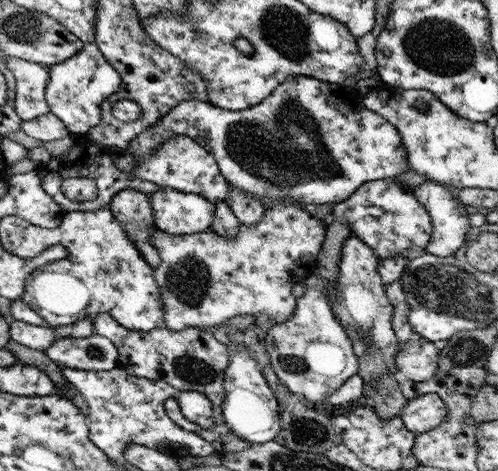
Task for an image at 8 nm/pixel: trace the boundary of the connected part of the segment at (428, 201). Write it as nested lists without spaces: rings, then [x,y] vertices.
[[[425,181],[420,186],[413,189],[414,196],[418,202],[424,206],[433,223],[432,236],[428,241],[428,248],[420,249],[421,255],[434,255],[439,257],[448,257],[464,244],[466,233],[472,227],[469,220],[469,214],[464,210],[464,205],[450,194],[445,185],[434,181]]]

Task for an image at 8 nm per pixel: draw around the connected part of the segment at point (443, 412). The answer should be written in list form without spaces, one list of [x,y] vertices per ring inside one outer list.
[[[436,393],[420,395],[409,400],[400,415],[404,426],[417,435],[442,425],[446,417],[448,408]]]

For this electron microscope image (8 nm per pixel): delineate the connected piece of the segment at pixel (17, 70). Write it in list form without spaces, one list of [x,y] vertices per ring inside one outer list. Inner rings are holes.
[[[8,57],[6,66],[16,77],[17,116],[22,121],[39,119],[50,113],[47,104],[47,87],[50,83],[50,65]]]

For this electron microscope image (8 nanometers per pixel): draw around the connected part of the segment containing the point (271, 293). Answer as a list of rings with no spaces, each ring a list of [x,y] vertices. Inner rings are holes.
[[[282,201],[281,204],[274,204],[270,206],[265,212],[263,219],[254,225],[242,225],[239,226],[238,235],[234,237],[220,236],[219,233],[213,230],[206,230],[200,233],[194,233],[191,235],[176,235],[167,233],[154,227],[152,229],[152,237],[150,242],[158,248],[158,254],[160,254],[160,265],[154,269],[156,284],[163,292],[164,309],[166,312],[166,326],[172,330],[184,330],[188,327],[196,327],[204,330],[208,330],[208,327],[216,327],[220,324],[226,323],[226,321],[239,317],[240,315],[252,315],[252,314],[268,314],[268,318],[272,318],[273,322],[286,322],[290,318],[291,314],[294,314],[298,299],[292,295],[292,288],[298,283],[302,283],[304,278],[308,278],[310,274],[314,273],[317,259],[319,258],[319,252],[323,248],[323,243],[326,242],[327,227],[318,218],[314,218],[312,214],[305,212],[305,206]]]

